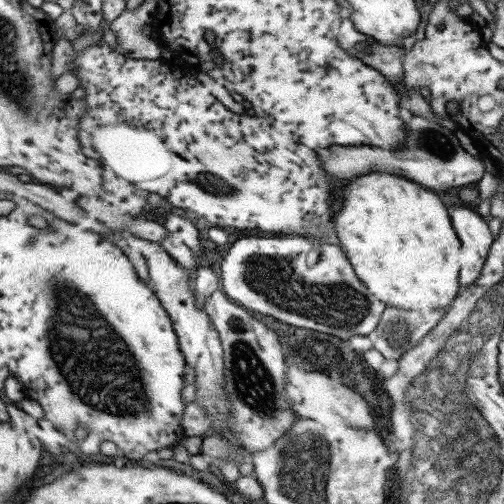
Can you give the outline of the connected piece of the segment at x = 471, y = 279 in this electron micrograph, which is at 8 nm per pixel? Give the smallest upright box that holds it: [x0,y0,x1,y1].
[449,206,495,290]

